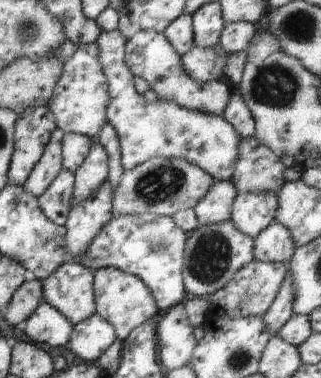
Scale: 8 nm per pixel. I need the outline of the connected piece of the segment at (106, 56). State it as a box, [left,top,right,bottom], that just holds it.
[97,31,240,181]

